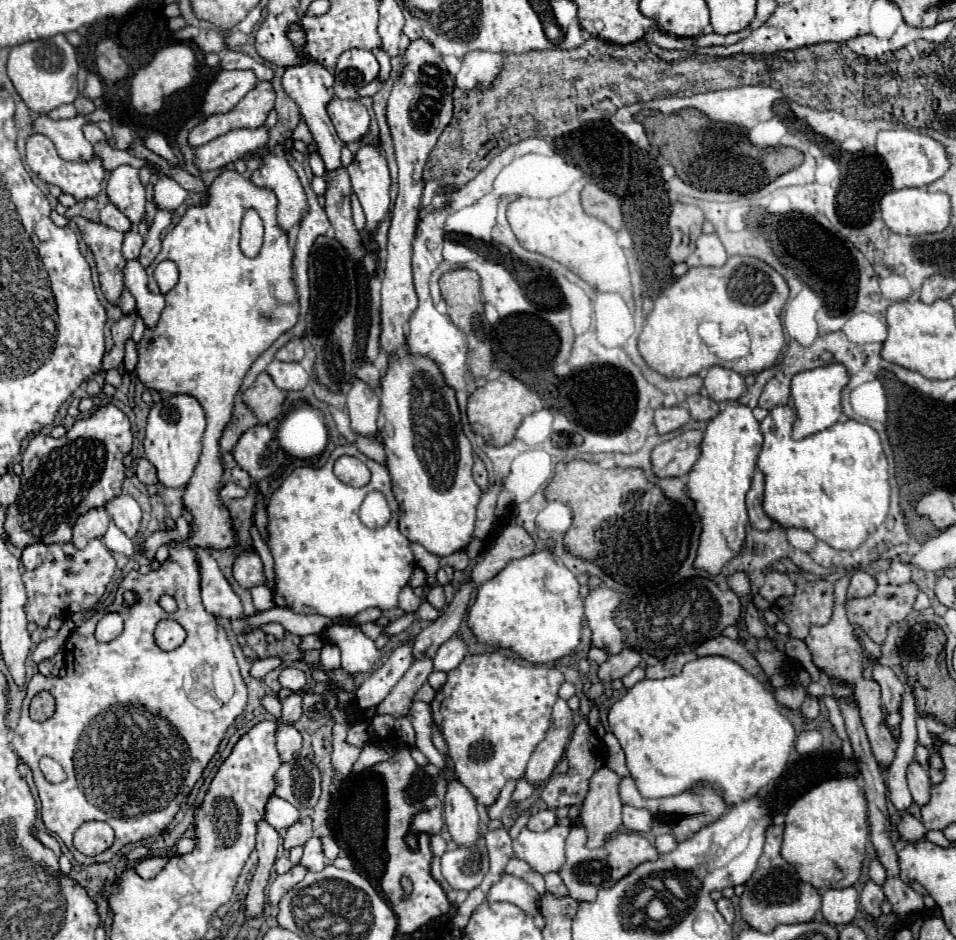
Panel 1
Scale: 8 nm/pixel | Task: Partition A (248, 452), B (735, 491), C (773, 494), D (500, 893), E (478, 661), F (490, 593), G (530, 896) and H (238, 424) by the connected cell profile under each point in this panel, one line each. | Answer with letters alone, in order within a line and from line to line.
A
B
C
D G
E
F
H

